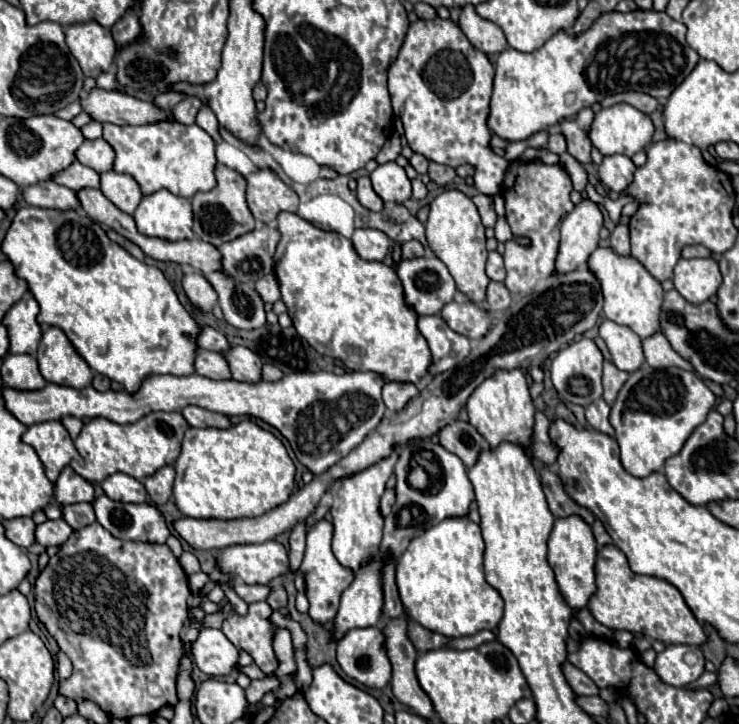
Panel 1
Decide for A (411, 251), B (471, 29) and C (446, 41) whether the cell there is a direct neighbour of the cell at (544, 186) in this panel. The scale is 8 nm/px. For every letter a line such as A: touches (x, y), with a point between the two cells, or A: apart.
A: apart
B: apart
C: touches (504, 176)

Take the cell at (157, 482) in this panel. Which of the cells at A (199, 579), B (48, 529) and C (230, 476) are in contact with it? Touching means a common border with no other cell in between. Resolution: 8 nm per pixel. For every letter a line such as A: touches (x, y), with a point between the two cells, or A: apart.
A: apart
B: apart
C: touches (173, 480)

